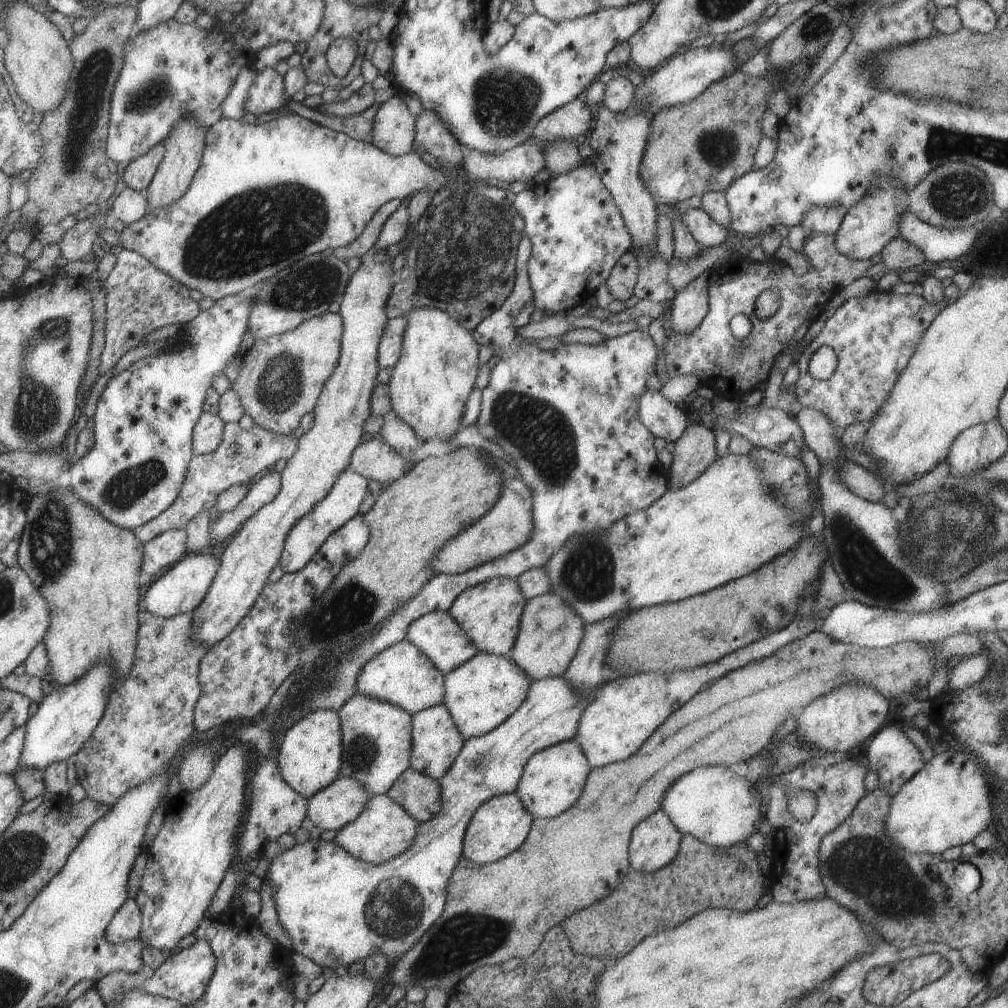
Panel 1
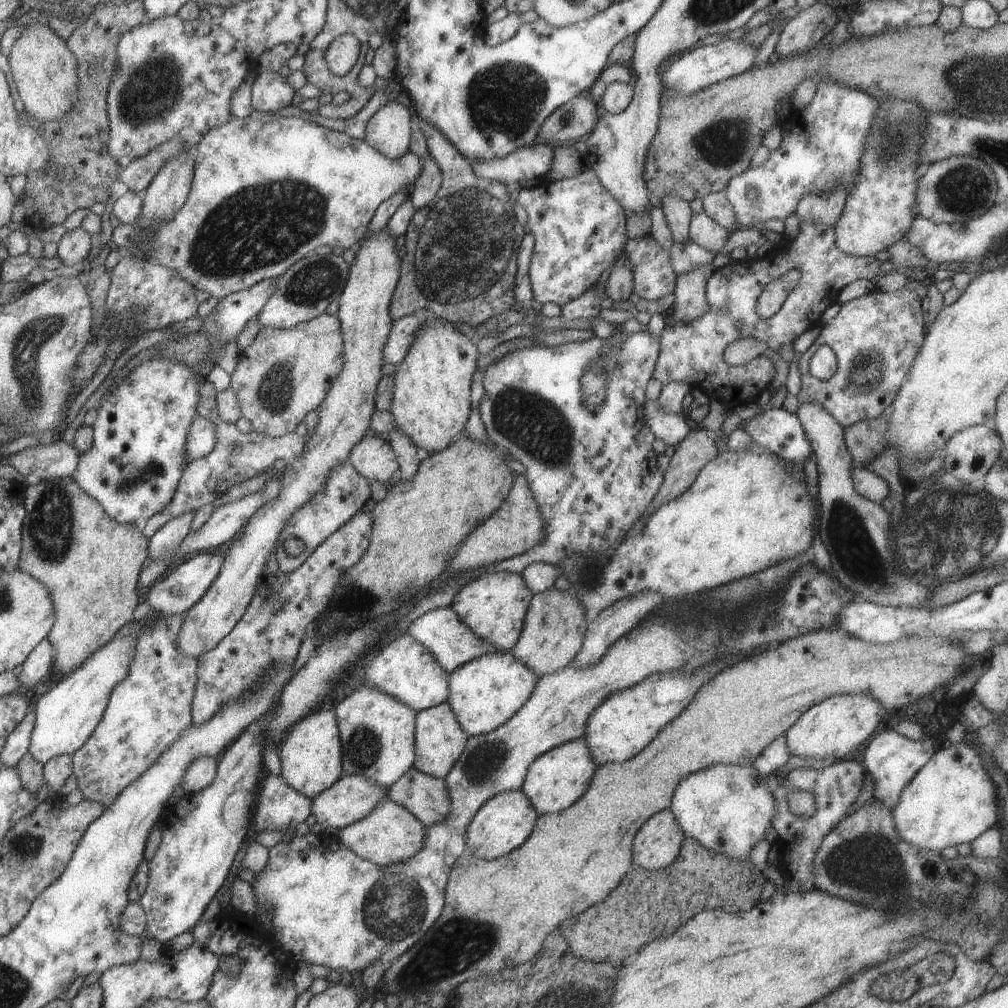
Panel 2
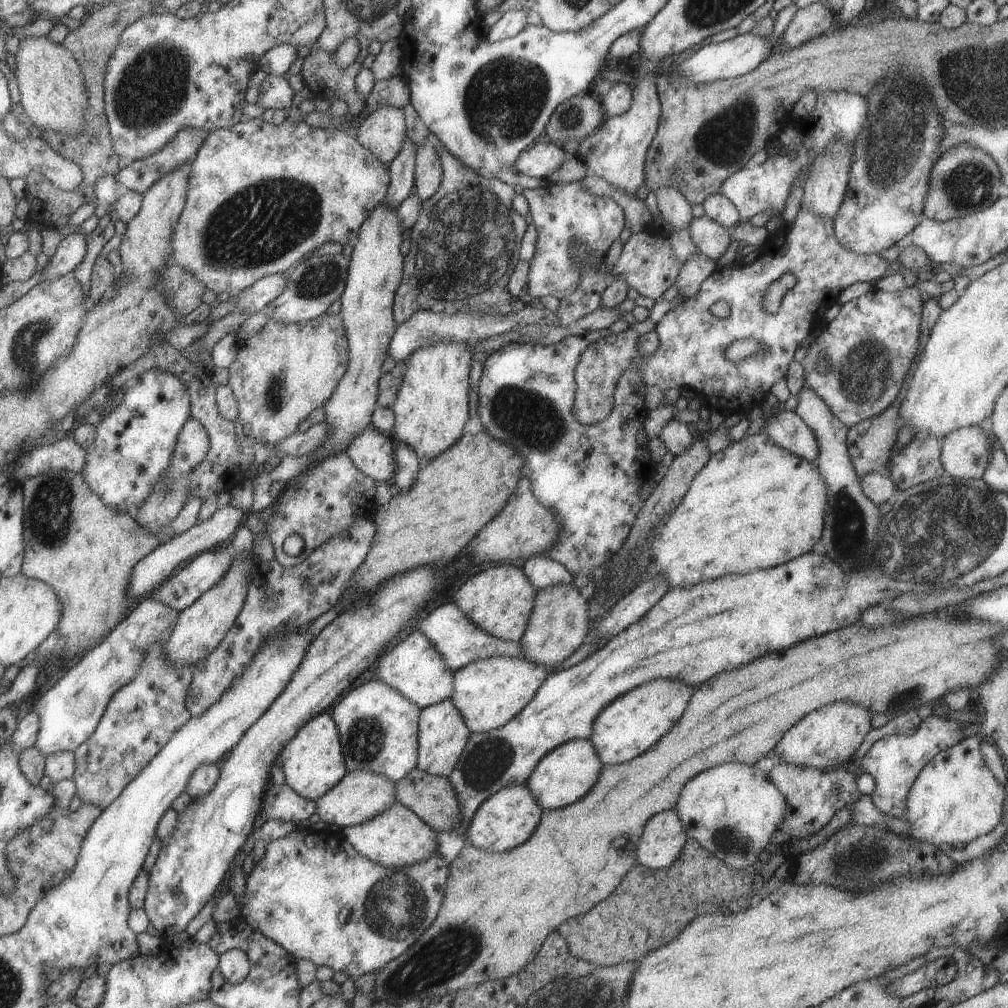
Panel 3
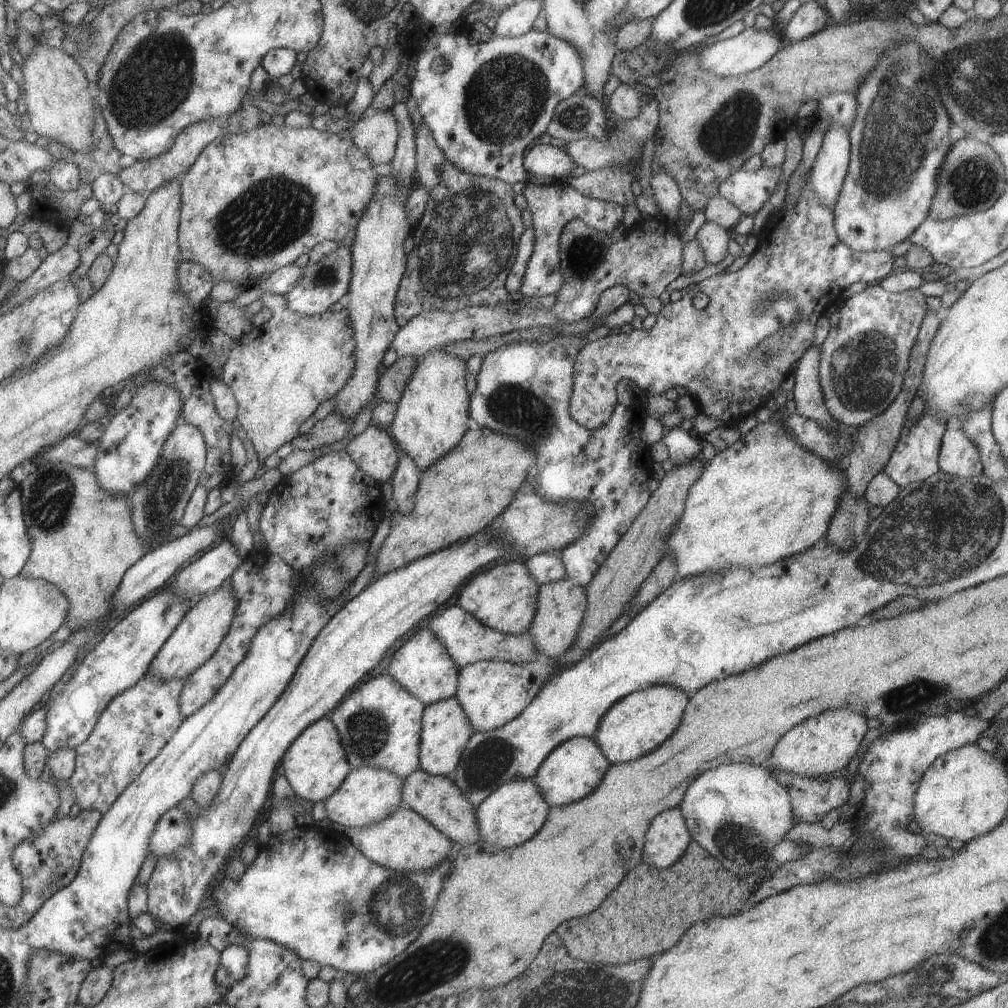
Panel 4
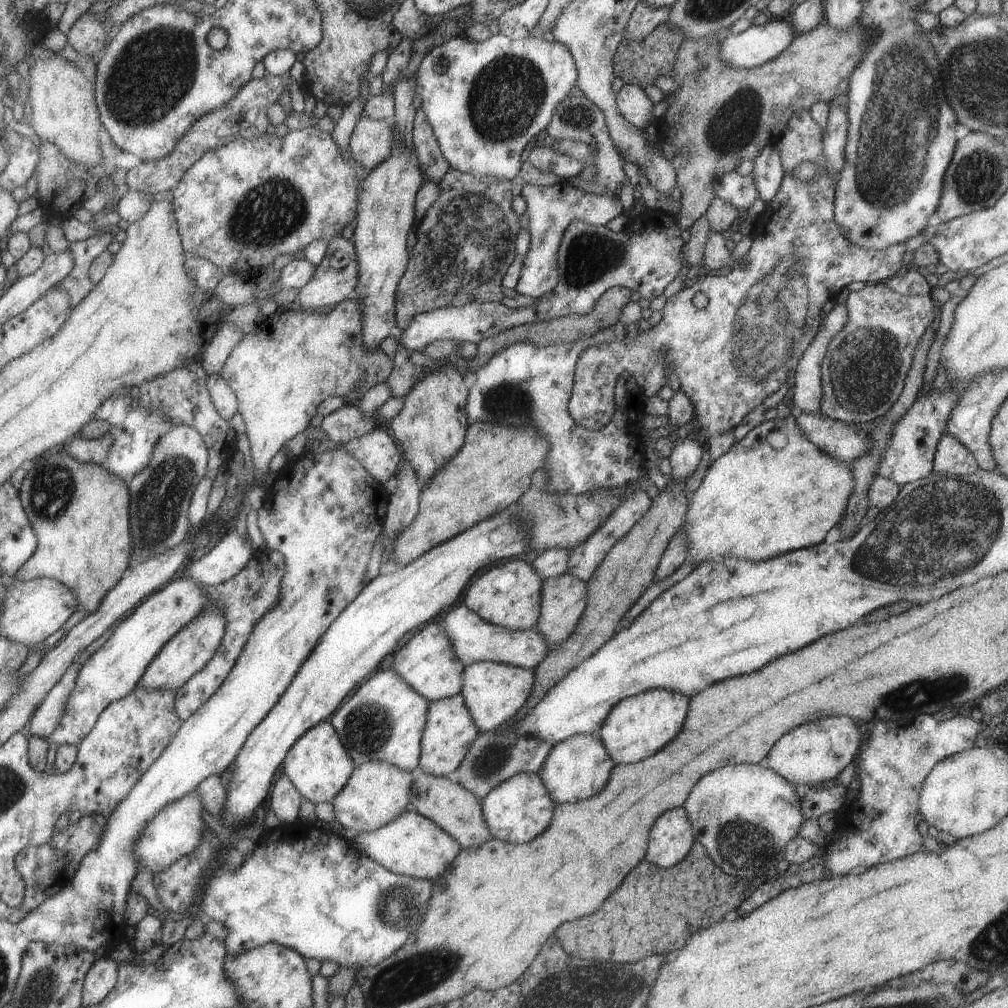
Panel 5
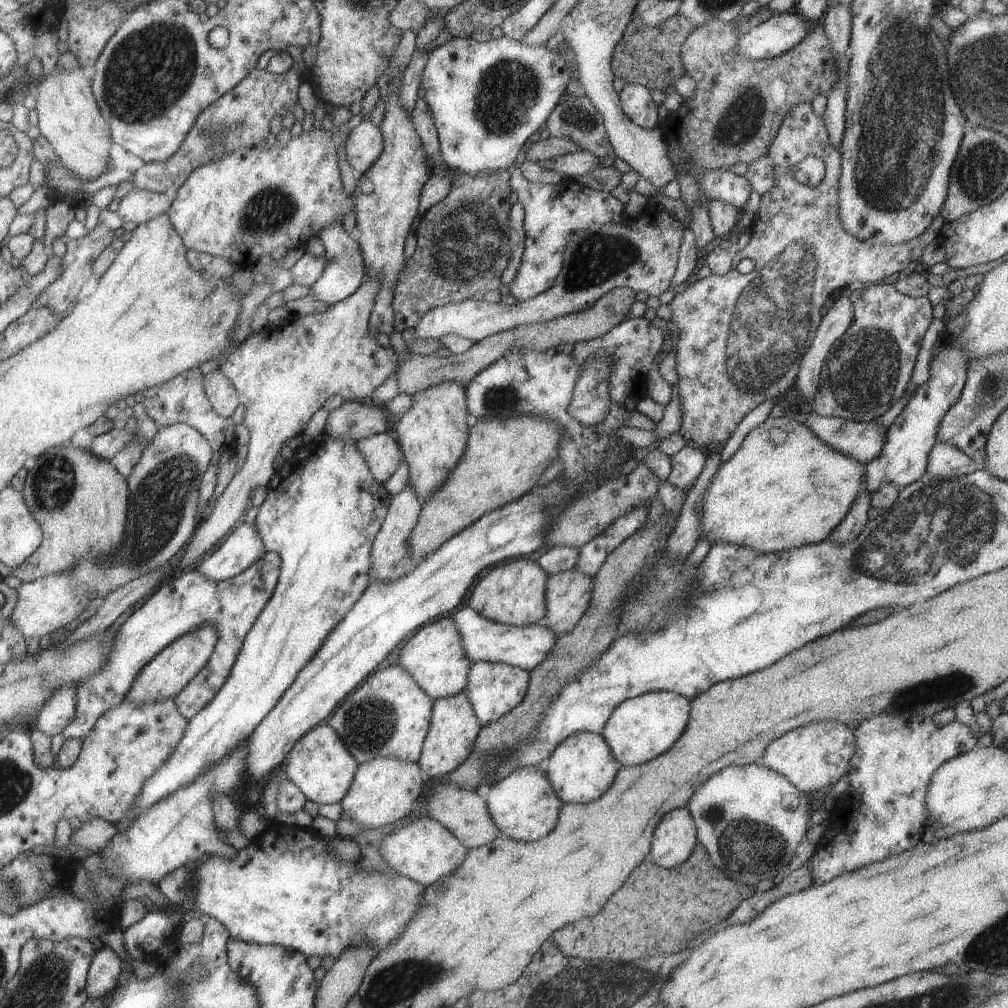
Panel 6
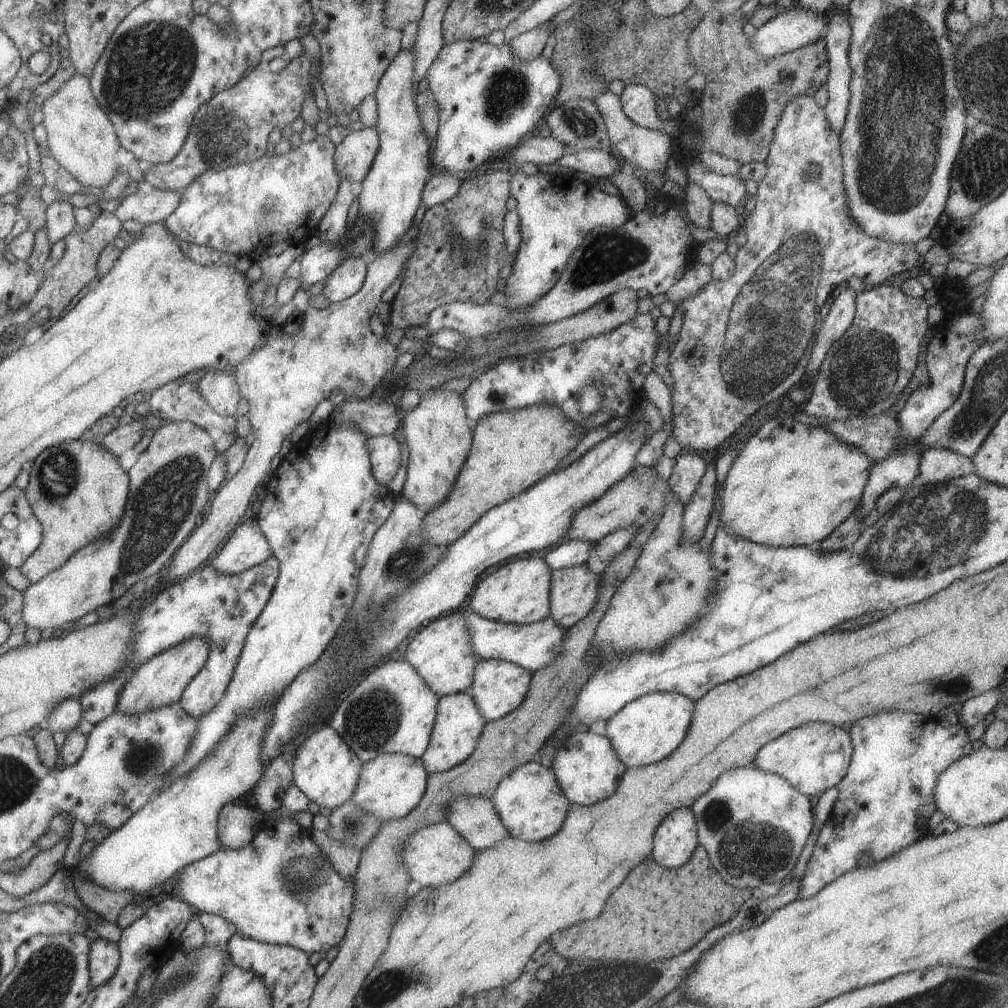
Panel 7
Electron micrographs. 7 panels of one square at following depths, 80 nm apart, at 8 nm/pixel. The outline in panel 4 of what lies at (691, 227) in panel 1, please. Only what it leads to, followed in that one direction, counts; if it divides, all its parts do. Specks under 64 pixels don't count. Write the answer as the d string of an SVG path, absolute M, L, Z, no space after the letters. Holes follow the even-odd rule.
M705 220L698 228L693 240L697 240L697 246L701 248L707 265L721 262L728 253L729 236L726 229L721 228L719 224Z

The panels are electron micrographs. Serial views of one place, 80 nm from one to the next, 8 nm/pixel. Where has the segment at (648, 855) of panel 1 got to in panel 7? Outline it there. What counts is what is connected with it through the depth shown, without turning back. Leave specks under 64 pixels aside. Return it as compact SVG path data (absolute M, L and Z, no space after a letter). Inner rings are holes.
M691 809L673 810L655 830L651 858L665 869L675 869L689 860L697 846L696 824Z

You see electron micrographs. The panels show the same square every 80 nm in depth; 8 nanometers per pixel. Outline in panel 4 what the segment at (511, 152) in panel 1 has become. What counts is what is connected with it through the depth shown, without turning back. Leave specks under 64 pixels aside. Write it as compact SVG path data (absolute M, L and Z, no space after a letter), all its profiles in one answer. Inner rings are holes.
M551 145L533 146L522 159L525 172L532 175L548 176L555 180L566 180L575 166L572 159L561 148Z

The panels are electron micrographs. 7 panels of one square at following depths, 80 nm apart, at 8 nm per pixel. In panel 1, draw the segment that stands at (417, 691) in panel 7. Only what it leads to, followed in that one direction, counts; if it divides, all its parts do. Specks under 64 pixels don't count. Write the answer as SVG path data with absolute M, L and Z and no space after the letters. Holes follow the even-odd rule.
M355 693L336 711L341 724L339 776L357 780L369 796L386 794L409 767L411 715L397 706Z

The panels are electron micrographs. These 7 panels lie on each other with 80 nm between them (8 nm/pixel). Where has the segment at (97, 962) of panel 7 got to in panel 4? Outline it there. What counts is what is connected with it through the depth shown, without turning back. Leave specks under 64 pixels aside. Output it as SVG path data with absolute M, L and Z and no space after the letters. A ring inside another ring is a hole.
M103 963L98 964L85 976L77 992L76 1006L93 1007L104 997L111 986L112 970Z

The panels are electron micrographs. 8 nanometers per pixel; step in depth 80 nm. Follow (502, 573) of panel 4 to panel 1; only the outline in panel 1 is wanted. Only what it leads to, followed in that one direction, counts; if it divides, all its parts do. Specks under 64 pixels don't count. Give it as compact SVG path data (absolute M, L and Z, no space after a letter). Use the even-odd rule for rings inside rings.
M491 578L489 582L467 588L454 599L449 608L448 614L453 622L457 622L465 638L479 653L510 656L517 637L521 610L526 602L515 580L516 578Z

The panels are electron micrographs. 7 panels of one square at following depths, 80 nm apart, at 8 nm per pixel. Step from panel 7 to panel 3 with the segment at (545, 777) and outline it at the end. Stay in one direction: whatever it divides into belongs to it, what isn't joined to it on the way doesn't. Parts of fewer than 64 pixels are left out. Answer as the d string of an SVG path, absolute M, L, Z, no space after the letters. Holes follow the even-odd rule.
M525 784L503 786L477 808L467 828L467 842L479 850L485 850L487 854L507 852L531 837L541 820L541 814L542 810L537 806L537 800L529 794Z

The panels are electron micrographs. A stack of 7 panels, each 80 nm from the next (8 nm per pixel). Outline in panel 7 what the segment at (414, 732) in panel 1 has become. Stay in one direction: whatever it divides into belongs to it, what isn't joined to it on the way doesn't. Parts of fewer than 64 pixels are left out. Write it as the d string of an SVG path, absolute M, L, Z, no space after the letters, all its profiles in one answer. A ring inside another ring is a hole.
M467 691L441 696L435 706L436 716L429 743L420 760L427 774L445 772L464 762L475 751L477 740L486 721L478 714L473 698Z

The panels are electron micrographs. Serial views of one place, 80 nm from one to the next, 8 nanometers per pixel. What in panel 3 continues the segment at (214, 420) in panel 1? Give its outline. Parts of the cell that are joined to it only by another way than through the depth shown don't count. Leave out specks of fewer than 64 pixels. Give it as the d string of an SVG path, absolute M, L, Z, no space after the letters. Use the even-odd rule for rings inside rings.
M189 418L181 428L181 432L177 434L177 442L175 442L169 466L159 474L161 480L153 486L153 490L149 492L149 498L145 502L141 502L141 506L134 511L134 518L138 526L155 535L161 526L167 526L179 514L179 510L186 504L185 498L189 494L189 488L187 488L189 474L191 474L193 466L197 466L205 458L208 448L209 438L207 438L203 424L197 422L195 418Z

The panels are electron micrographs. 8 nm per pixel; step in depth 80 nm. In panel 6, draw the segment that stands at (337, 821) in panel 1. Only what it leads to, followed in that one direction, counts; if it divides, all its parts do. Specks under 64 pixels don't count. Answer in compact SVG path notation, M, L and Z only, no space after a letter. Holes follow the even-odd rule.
M377 757L357 765L351 786L340 800L341 815L357 821L362 830L377 828L404 819L411 804L418 799L424 776L416 762L395 757Z

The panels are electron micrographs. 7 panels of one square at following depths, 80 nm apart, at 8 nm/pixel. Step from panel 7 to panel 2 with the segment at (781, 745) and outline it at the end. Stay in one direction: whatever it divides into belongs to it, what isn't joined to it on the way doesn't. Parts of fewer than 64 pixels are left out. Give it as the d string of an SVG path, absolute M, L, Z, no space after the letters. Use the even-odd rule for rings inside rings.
M861 694L833 696L817 706L811 706L785 732L787 753L792 756L805 756L805 758L833 757L836 761L843 760L871 736L884 715L881 704L869 696L861 696Z

